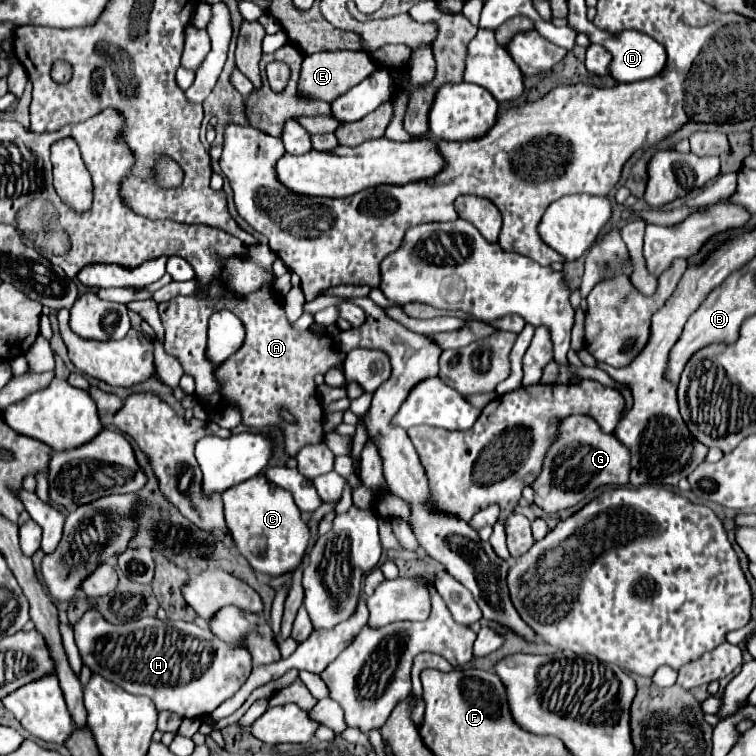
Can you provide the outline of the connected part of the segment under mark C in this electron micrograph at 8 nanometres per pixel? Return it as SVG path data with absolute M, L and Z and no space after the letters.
M254 477L246 483L238 483L238 487L230 487L230 491L224 491L222 503L234 545L238 553L248 559L254 571L282 575L300 567L310 541L310 531L308 525L302 523L300 509L294 505L292 495L286 489L272 485L264 477Z

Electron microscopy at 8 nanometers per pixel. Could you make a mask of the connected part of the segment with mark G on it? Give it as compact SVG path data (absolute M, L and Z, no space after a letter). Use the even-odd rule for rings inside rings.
M570 415L560 423L558 435L550 445L540 475L530 485L534 489L534 505L546 513L574 507L602 485L624 487L630 479L630 449L614 435L604 433L588 415Z

